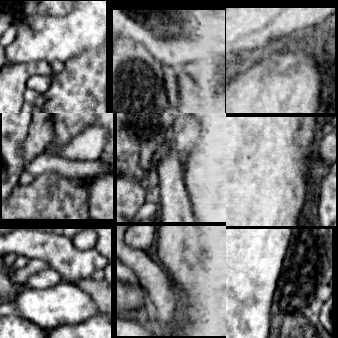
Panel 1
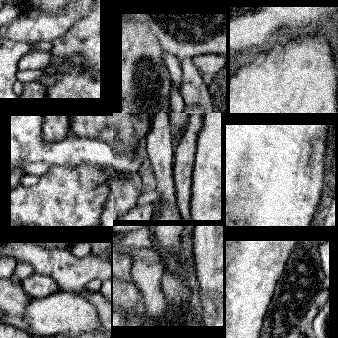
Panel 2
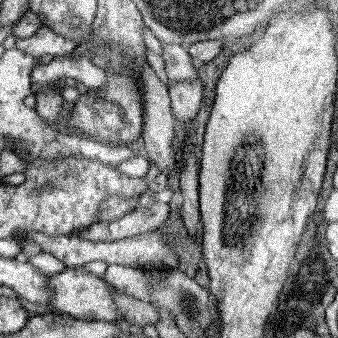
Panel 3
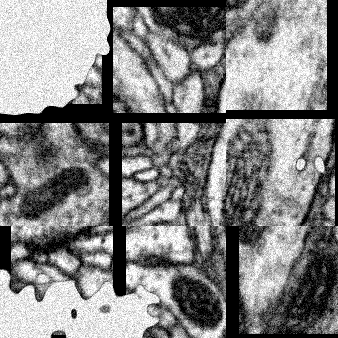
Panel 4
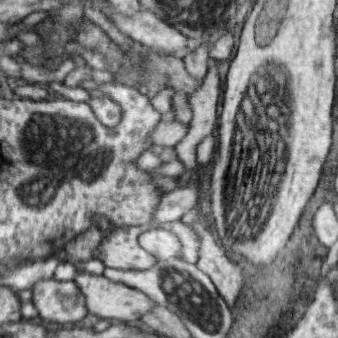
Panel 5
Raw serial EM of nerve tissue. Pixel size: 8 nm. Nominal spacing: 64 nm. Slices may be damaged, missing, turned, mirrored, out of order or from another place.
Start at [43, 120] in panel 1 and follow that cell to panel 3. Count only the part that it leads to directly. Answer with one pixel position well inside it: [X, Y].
[49, 102]

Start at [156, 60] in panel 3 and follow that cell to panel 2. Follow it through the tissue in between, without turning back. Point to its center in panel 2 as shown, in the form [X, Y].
[177, 103]

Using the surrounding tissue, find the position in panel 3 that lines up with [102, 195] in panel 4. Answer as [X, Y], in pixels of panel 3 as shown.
[108, 188]

